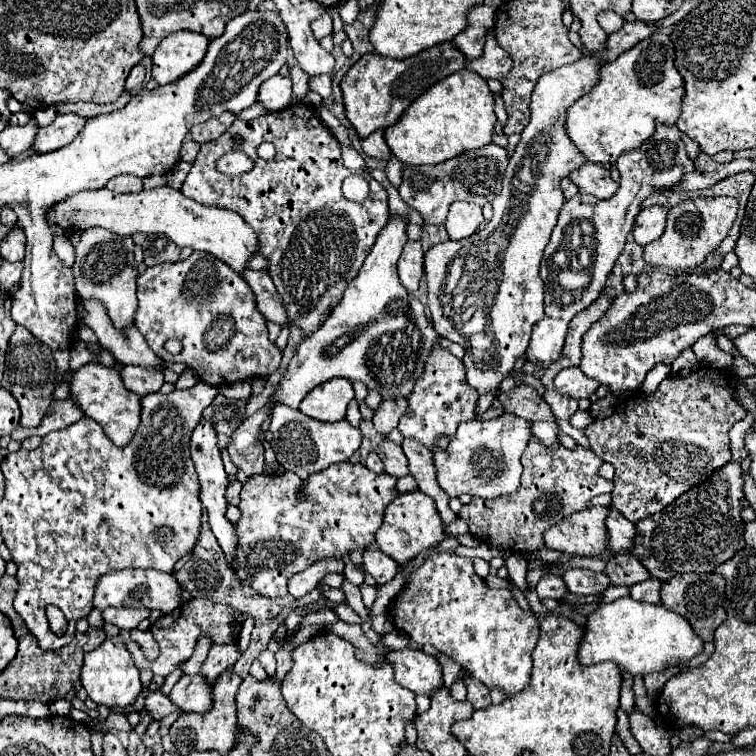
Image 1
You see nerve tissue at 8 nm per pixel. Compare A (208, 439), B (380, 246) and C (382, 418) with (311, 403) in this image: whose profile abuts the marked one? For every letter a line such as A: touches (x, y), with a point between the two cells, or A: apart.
A: apart
B: touches (323, 382)
C: apart

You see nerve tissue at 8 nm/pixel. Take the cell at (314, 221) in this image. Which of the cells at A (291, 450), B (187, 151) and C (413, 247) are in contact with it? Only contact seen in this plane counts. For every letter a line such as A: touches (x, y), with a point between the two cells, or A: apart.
A: apart
B: touches (197, 154)
C: apart

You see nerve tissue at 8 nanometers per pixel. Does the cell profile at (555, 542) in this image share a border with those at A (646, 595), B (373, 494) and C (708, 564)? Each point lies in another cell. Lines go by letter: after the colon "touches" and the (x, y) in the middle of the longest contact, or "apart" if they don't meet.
A: apart
B: apart
C: apart

